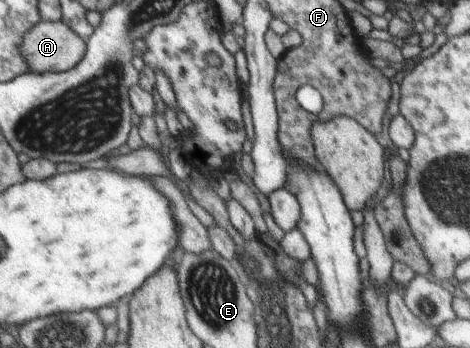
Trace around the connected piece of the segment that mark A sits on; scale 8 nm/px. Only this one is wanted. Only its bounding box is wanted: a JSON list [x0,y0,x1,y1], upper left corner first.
[19,20,86,74]

